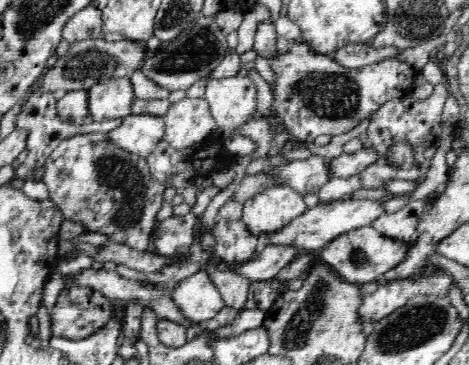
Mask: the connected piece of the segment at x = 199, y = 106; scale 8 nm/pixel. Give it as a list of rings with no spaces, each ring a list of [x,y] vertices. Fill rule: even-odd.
[[[184,97],[170,104],[163,119],[164,142],[177,151],[203,145],[217,129],[211,109],[204,97]]]

